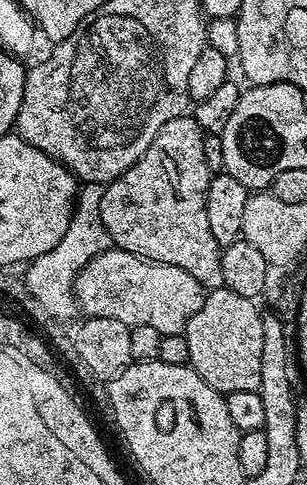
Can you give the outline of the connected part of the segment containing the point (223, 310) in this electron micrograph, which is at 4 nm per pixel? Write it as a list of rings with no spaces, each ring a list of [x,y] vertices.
[[[223,286],[210,290],[199,313],[187,321],[183,334],[189,350],[188,366],[197,371],[199,377],[203,377],[203,381],[207,381],[207,385],[216,391],[228,393],[239,389],[257,390],[263,354],[263,315],[257,312],[257,306],[254,300],[239,297],[239,293],[231,293]]]

